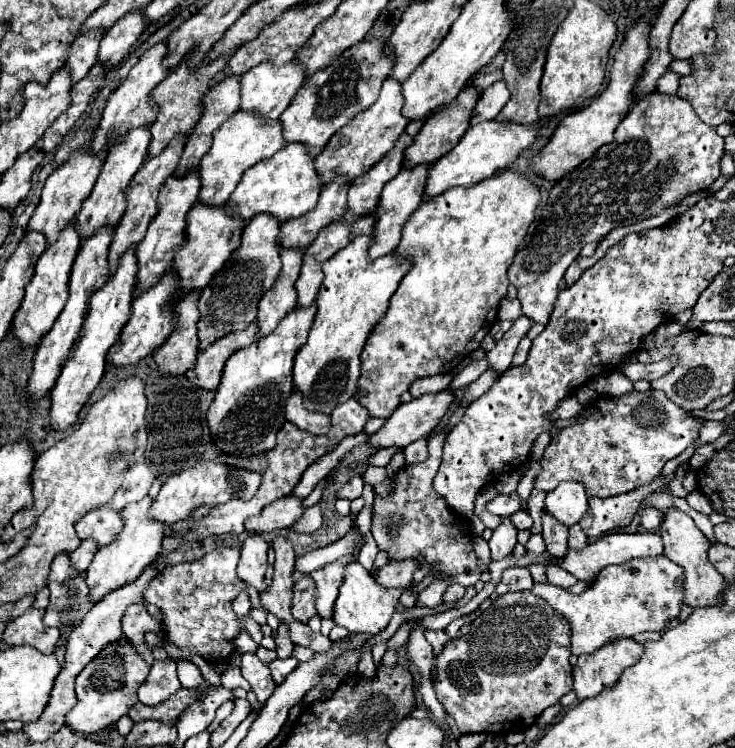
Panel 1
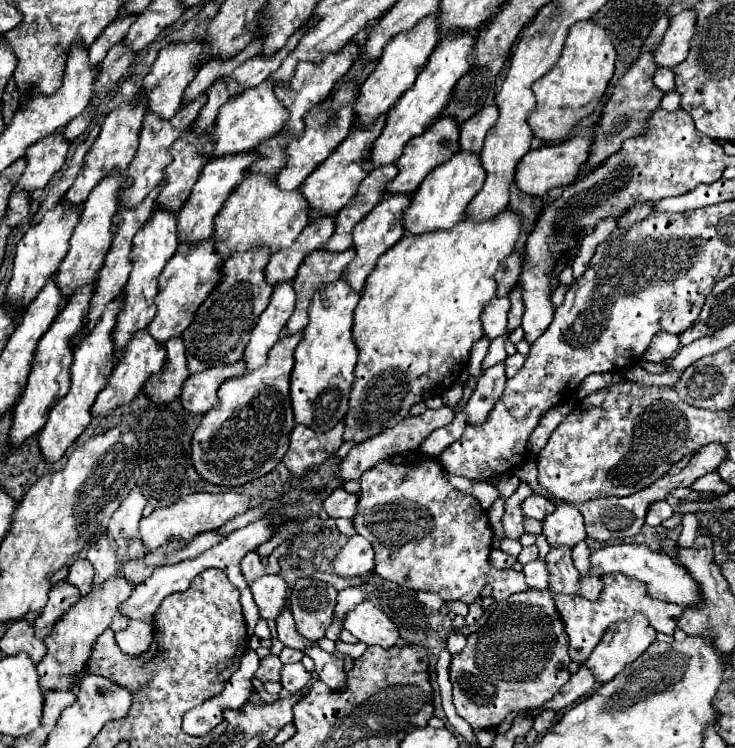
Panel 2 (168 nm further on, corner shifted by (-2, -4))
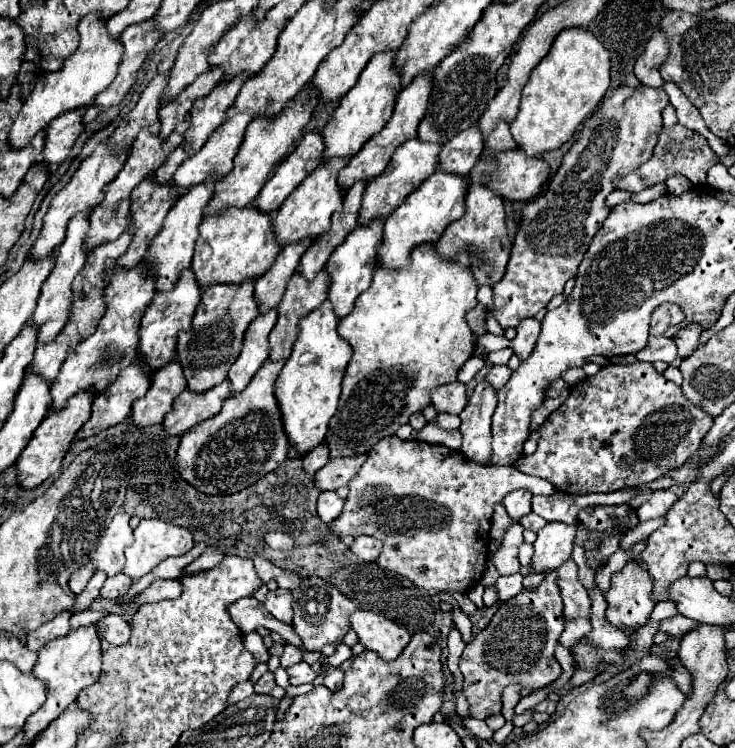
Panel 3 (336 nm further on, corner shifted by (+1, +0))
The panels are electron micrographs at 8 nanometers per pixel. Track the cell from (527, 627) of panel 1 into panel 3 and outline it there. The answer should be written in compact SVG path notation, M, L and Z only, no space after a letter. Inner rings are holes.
M549 572L547 578L537 588L533 590L523 588L517 596L509 598L507 602L501 602L493 620L479 634L475 634L471 642L467 642L459 658L459 670L463 672L463 694L469 702L469 716L477 720L485 720L493 714L499 714L501 694L503 688L509 684L521 684L531 690L553 684L561 674L561 666L555 660L555 648L559 644L561 632L563 632L563 602L559 596L555 572Z

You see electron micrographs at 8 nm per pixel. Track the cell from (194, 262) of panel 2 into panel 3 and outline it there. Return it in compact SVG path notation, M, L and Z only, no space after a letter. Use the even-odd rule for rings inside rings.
M191 268L181 270L177 282L173 284L171 290L167 292L157 292L151 304L147 306L143 320L141 320L141 332L139 332L139 354L145 356L147 364L151 370L159 370L163 364L167 364L175 356L175 344L177 344L177 334L181 330L189 330L191 318L195 314L195 308L199 304L201 296L201 286L193 274Z

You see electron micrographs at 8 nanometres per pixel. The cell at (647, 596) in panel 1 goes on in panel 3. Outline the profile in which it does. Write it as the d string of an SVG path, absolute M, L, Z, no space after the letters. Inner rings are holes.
M577 618L577 620L567 620L565 622L565 630L559 638L561 646L571 648L573 644L577 644L577 640L583 640L587 634L591 632L591 622L585 618Z

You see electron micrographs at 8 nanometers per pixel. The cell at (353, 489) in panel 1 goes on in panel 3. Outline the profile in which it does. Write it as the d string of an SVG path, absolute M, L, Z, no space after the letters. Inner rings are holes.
M321 492L317 502L317 514L323 522L333 522L343 512L343 500L337 496L337 492Z

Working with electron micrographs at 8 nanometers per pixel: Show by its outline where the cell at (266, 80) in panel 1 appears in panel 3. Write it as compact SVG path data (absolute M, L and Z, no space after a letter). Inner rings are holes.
M237 112L235 116L227 118L219 128L215 128L215 132L213 132L213 134L209 136L209 140L203 144L203 148L201 148L197 154L189 156L189 158L177 168L177 172L173 174L173 182L177 184L177 188L179 188L181 194L185 194L191 186L203 182L209 174L215 172L217 176L225 176L225 174L233 168L233 158L235 158L235 154L239 152L239 146L241 146L241 142L243 142L245 128L247 128L247 124L249 124L251 120L253 120L253 116L251 116L249 112Z

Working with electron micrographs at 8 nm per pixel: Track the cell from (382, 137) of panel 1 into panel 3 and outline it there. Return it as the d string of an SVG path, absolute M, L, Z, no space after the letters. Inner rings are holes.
M329 158L319 168L315 168L315 172L309 174L287 196L287 200L281 204L281 208L273 216L273 232L277 234L279 246L297 242L297 240L301 240L305 236L317 238L319 234L323 234L323 232L329 230L329 226L331 226L331 214L337 212L337 210L341 210L341 204L343 204L343 198L345 198L345 190L337 182L337 174L339 174L339 170L343 166L347 166L345 158Z

